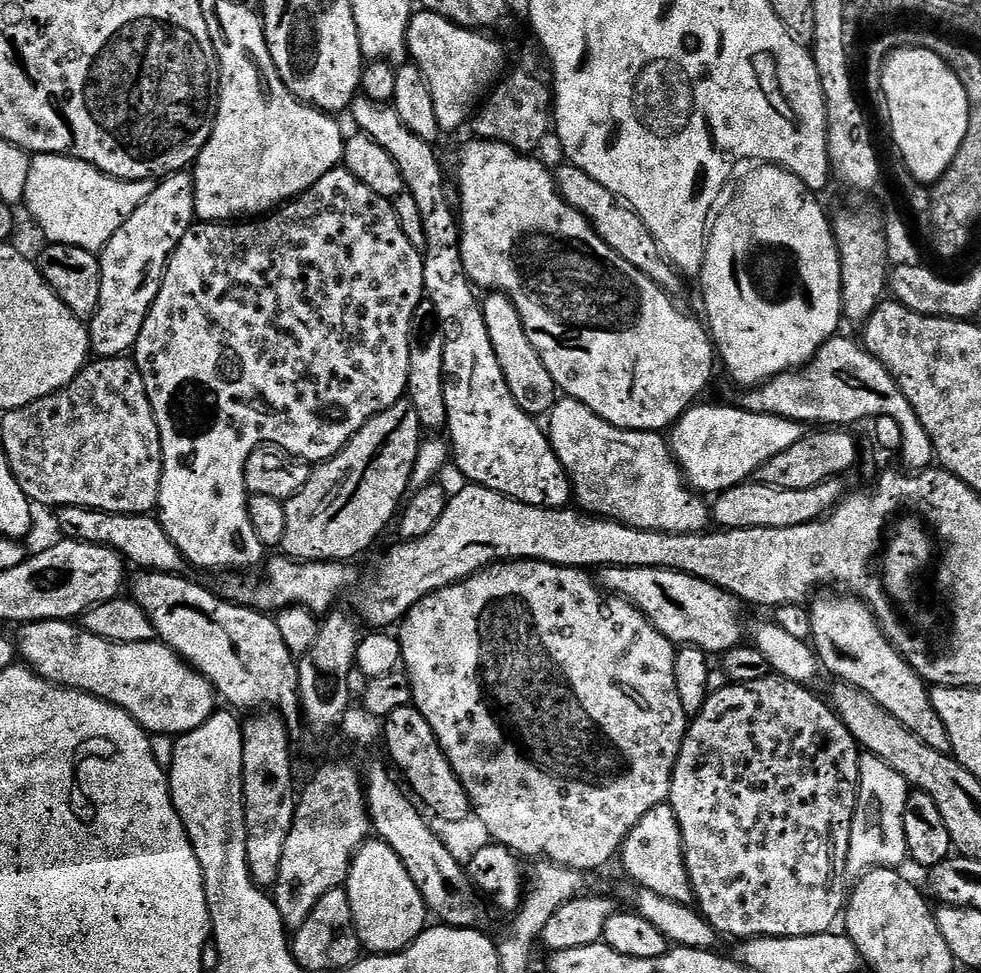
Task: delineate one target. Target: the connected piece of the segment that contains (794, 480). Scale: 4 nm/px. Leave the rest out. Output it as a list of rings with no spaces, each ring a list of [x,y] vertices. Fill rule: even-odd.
[[[812,430],[809,431],[801,440],[794,442],[790,450],[782,450],[782,454],[774,454],[770,462],[766,462],[755,474],[754,480],[757,484],[774,486],[782,490],[810,490],[810,486],[818,486],[827,480],[835,480],[843,477],[843,472],[848,472],[857,467],[858,461],[862,456],[862,449],[856,445],[856,440],[848,430]]]

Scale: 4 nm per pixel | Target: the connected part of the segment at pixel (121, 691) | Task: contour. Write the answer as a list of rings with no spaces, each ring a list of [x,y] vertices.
[[[35,620],[33,624],[23,625],[19,632],[19,659],[43,680],[58,684],[61,688],[73,688],[97,696],[99,700],[105,700],[126,710],[126,714],[135,718],[149,734],[179,738],[184,733],[202,726],[211,718],[212,713],[217,711],[218,697],[210,681],[167,644],[156,640],[133,644],[106,642],[102,638],[94,638],[83,628],[66,620]]]

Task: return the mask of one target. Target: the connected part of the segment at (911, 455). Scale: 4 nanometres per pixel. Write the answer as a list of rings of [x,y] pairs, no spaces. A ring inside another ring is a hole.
[[[837,334],[831,340],[827,340],[816,351],[816,357],[803,368],[797,368],[794,372],[783,372],[781,376],[774,377],[768,383],[745,391],[743,395],[742,404],[748,411],[764,412],[768,416],[781,416],[787,420],[799,420],[805,426],[852,426],[848,424],[856,424],[859,420],[869,419],[868,421],[871,421],[877,416],[894,418],[894,422],[898,422],[898,426],[902,430],[904,439],[903,456],[905,455],[904,464],[906,466],[904,468],[917,474],[924,469],[932,468],[936,460],[936,451],[930,442],[930,434],[926,434],[926,426],[922,426],[922,422],[918,422],[918,414],[914,414],[910,402],[906,402],[906,394],[902,394],[902,390],[898,390],[898,386],[886,370],[886,366],[882,366],[882,362],[878,362],[878,358],[869,354],[857,341],[855,344],[854,341],[847,340],[843,334]]]

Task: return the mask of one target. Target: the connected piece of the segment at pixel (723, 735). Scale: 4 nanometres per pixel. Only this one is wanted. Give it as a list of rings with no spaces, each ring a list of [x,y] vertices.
[[[770,674],[766,678],[762,678],[758,682],[746,682],[745,684],[725,683],[725,688],[720,688],[711,693],[708,701],[702,706],[702,710],[689,723],[688,732],[684,736],[684,741],[680,747],[680,753],[676,759],[674,766],[674,774],[670,782],[670,794],[667,803],[672,805],[674,814],[678,818],[678,826],[682,830],[682,842],[684,843],[684,861],[688,867],[688,877],[692,882],[692,895],[694,897],[695,907],[698,909],[704,921],[712,927],[721,937],[737,936],[737,941],[753,940],[755,936],[773,936],[774,938],[798,938],[799,936],[809,936],[810,934],[822,934],[823,932],[833,931],[832,924],[841,919],[842,913],[846,907],[846,888],[844,892],[844,879],[849,879],[848,871],[848,851],[850,850],[850,834],[852,833],[852,823],[854,822],[854,814],[856,813],[856,798],[860,794],[860,758],[862,749],[856,743],[855,738],[850,734],[850,730],[841,721],[840,717],[832,711],[827,703],[824,704],[818,697],[812,693],[811,687],[803,684],[795,684],[789,680],[785,680],[782,676]]]

